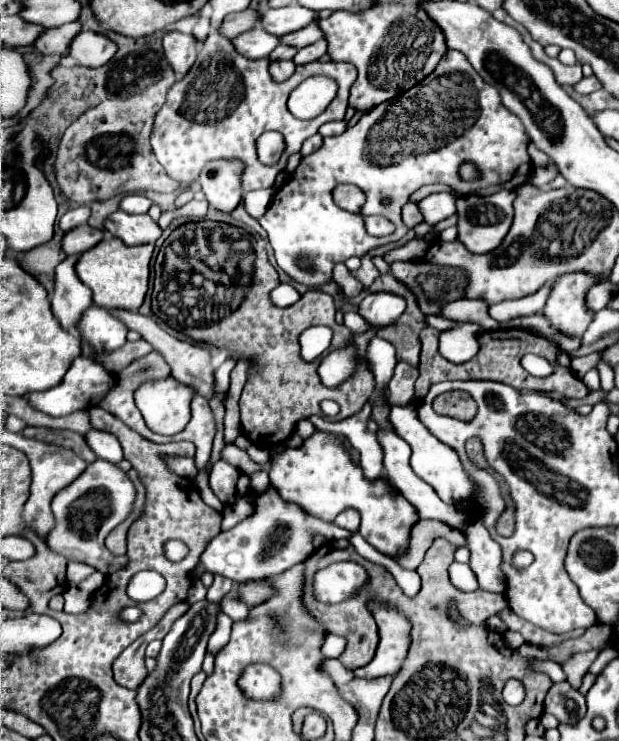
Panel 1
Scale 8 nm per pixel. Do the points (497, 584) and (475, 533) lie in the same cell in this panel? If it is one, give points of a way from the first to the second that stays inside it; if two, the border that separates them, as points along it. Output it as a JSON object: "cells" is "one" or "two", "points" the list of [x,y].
{"cells":"one","points":[[484,557]]}

